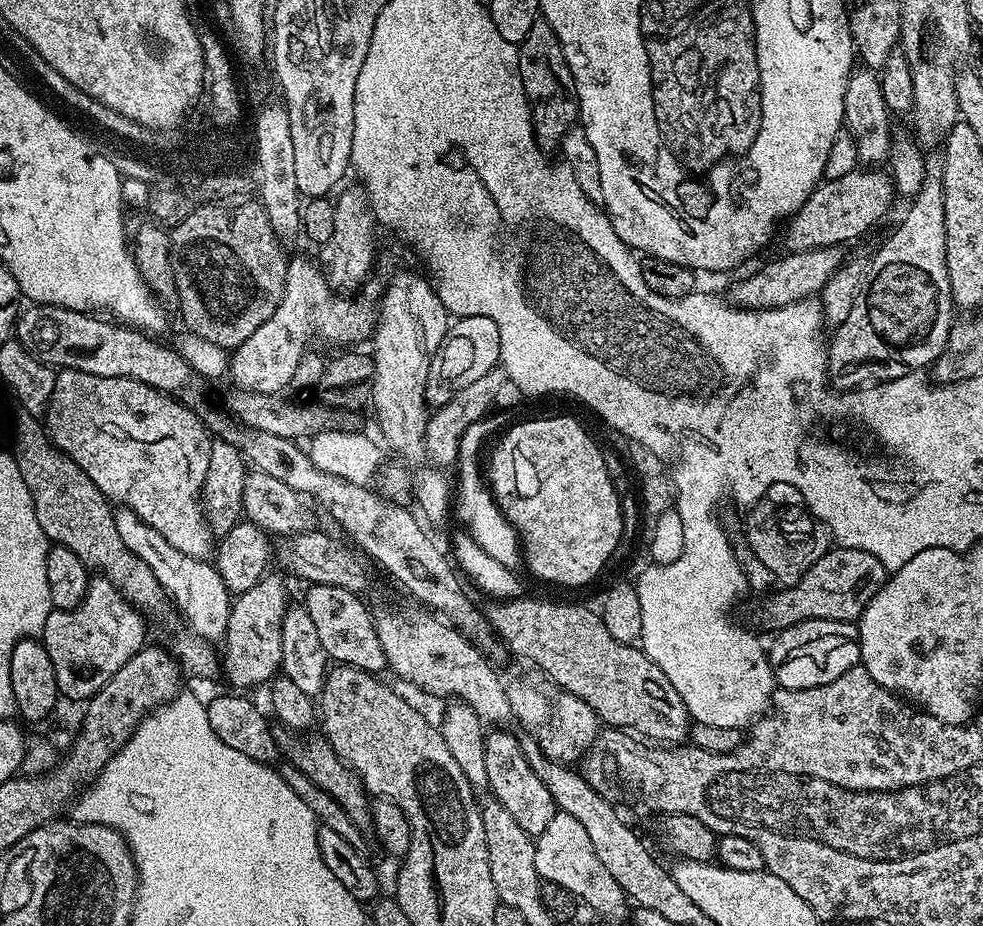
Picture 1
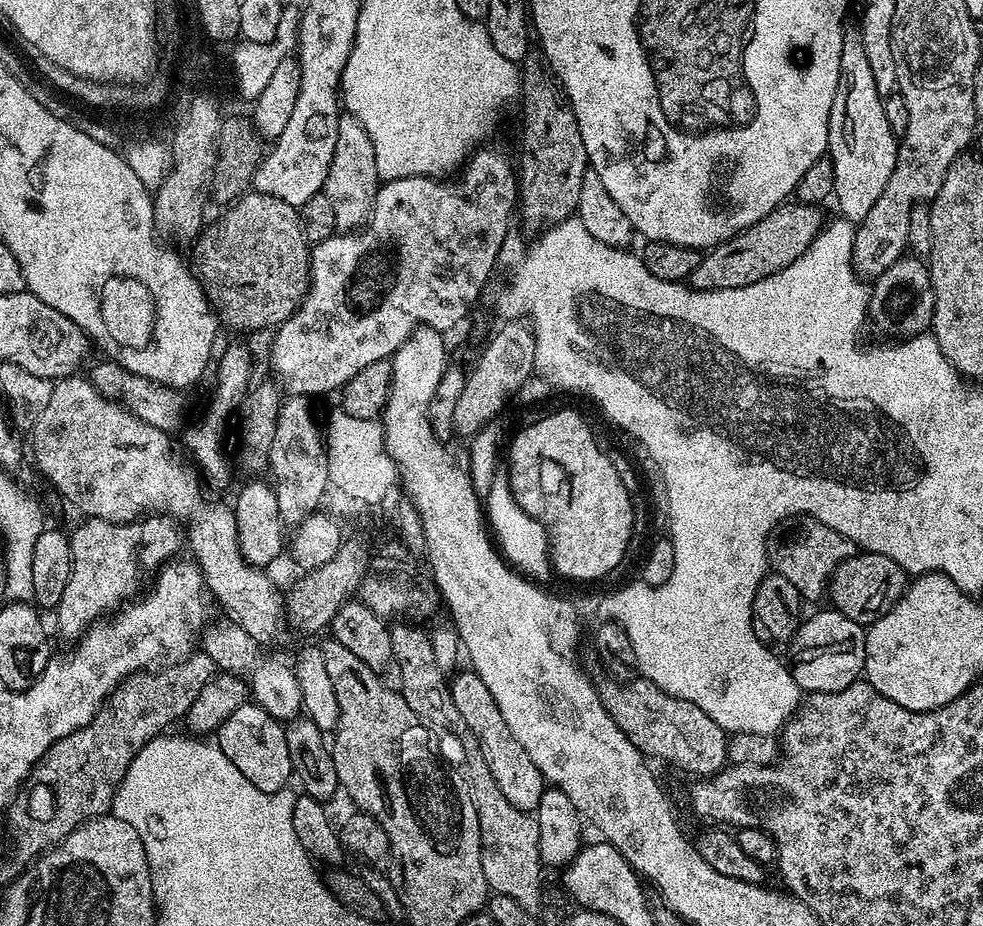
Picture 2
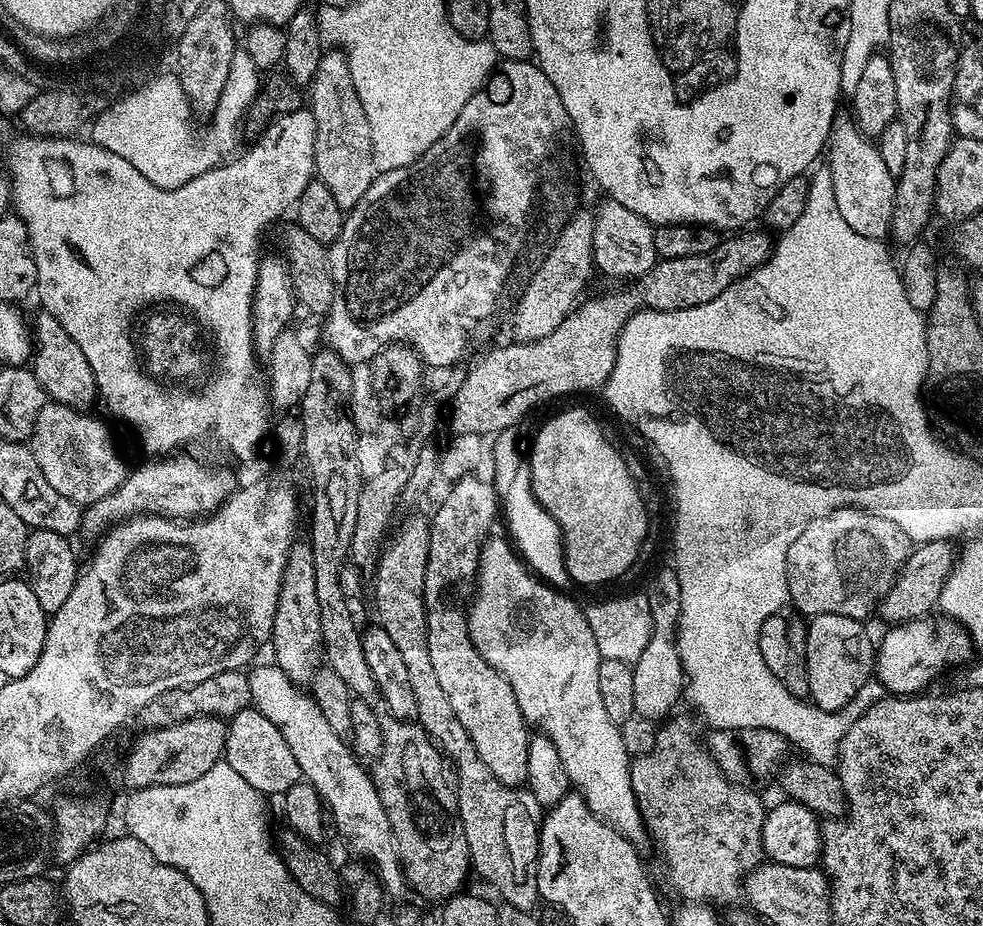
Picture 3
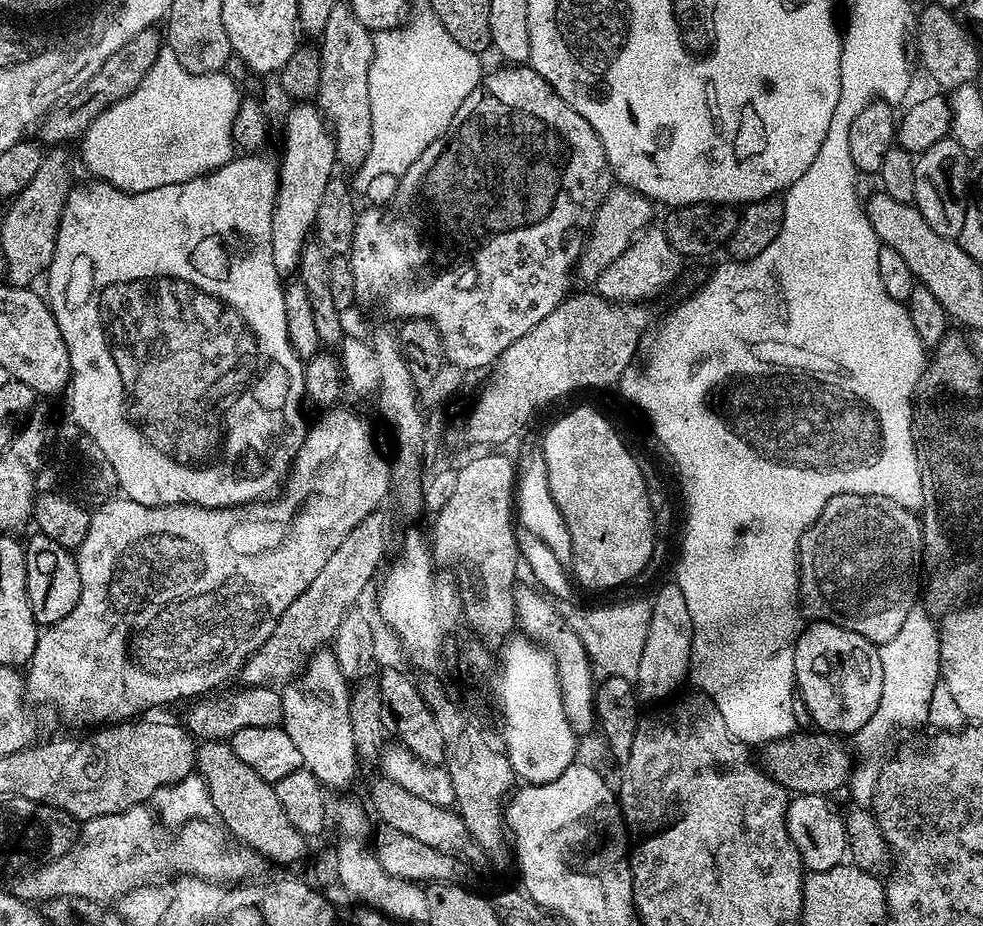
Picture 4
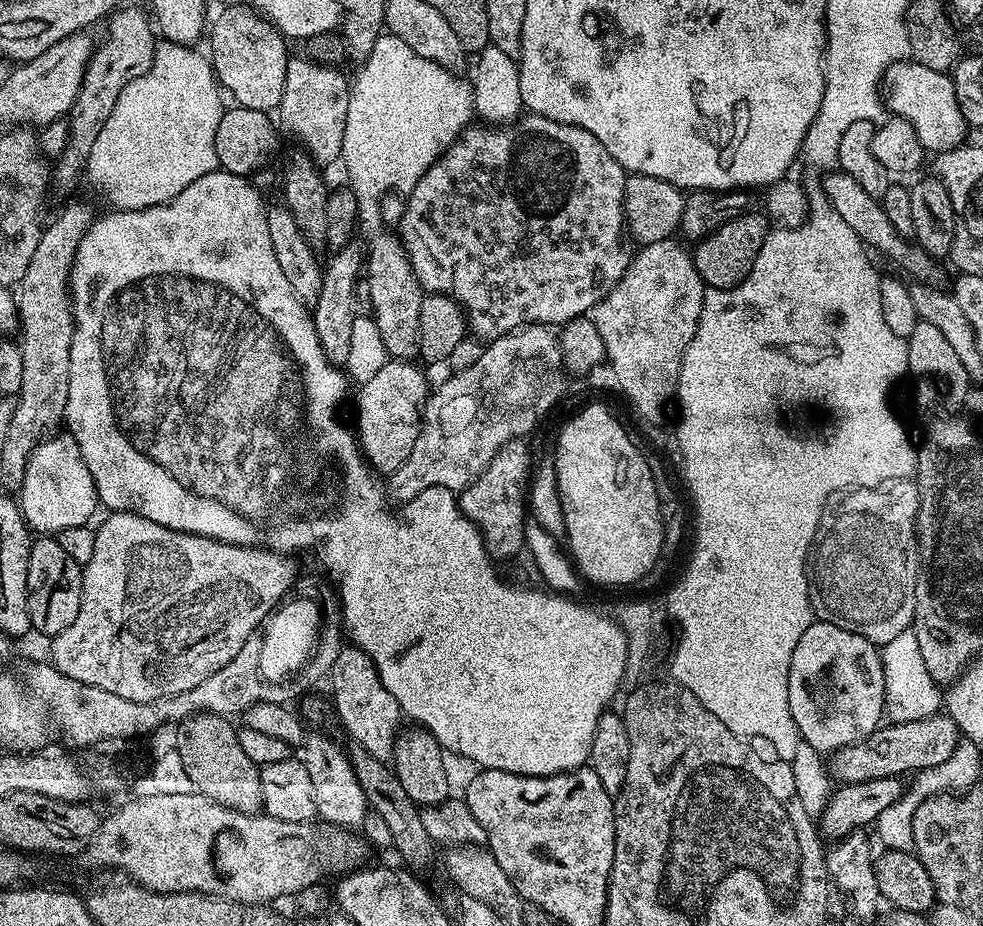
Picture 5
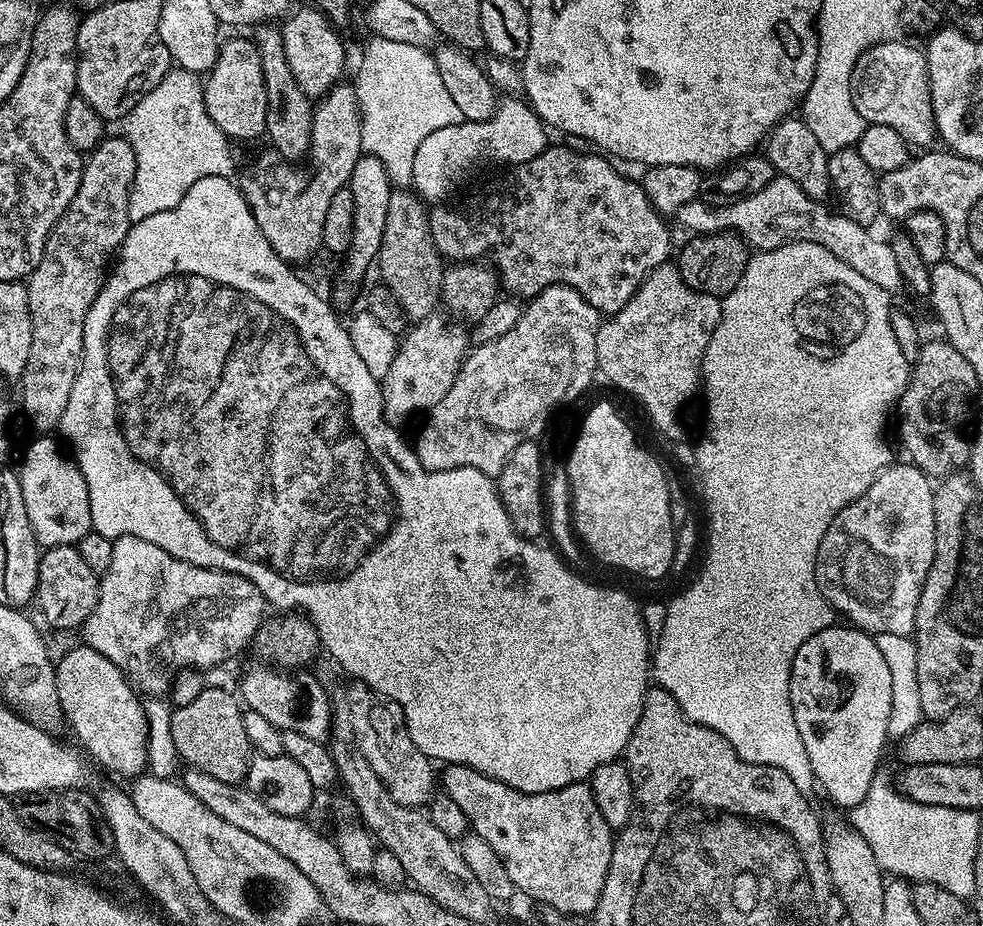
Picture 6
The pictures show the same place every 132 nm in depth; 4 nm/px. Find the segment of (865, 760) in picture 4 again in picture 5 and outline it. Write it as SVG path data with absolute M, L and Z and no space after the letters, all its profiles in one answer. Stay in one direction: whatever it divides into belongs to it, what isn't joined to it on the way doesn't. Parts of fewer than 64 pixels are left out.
M908 629L898 634L880 650L884 672L885 713L891 723L902 724L920 721L922 718L937 715L944 704L941 687L936 684L922 659L918 638Z

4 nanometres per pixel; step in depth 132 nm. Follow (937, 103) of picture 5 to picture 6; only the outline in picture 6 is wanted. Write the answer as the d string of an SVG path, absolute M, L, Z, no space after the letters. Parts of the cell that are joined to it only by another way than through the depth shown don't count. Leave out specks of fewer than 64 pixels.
M904 38L875 44L860 55L850 78L850 94L854 102L854 110L858 110L858 114L862 114L865 125L890 126L912 146L928 144L931 140L937 139L934 110L930 98L928 67L924 61L924 53L919 47L916 49L914 45L907 44Z

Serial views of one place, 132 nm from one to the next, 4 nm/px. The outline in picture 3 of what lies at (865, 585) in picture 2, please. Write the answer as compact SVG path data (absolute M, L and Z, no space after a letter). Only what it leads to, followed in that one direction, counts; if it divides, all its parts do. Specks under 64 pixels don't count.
M935 540L929 544L913 547L912 553L906 558L903 569L883 600L880 602L878 616L885 620L885 625L895 626L911 620L918 620L929 615L928 612L937 603L941 603L946 578L952 572L958 559L957 549L951 540Z

